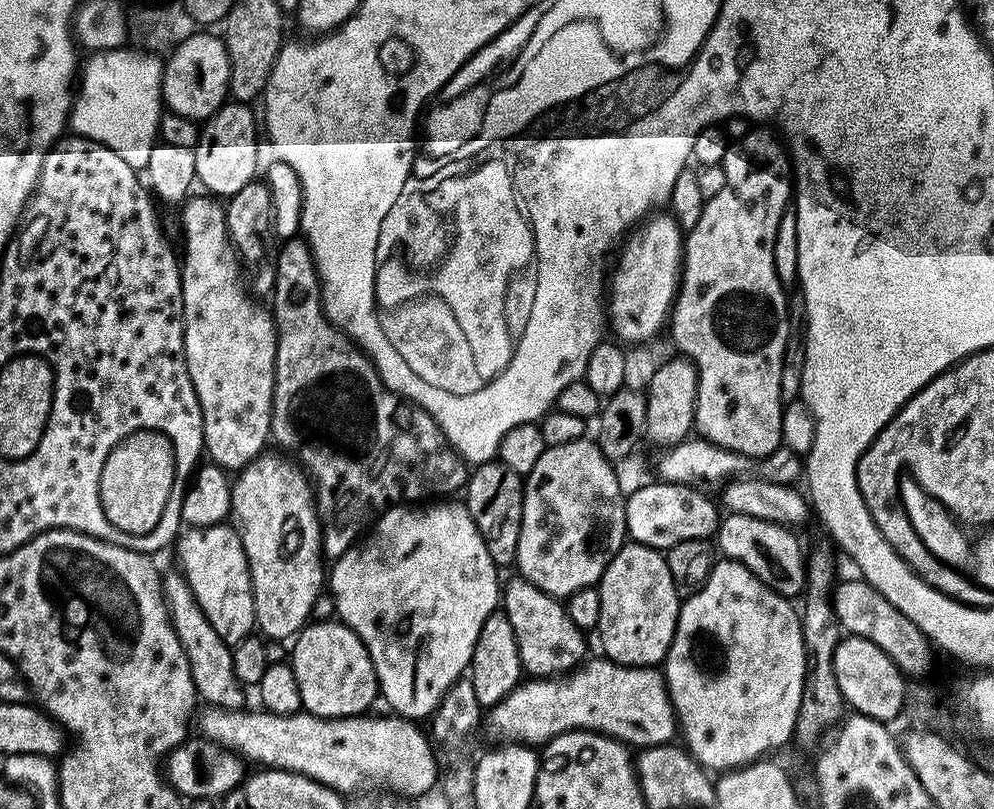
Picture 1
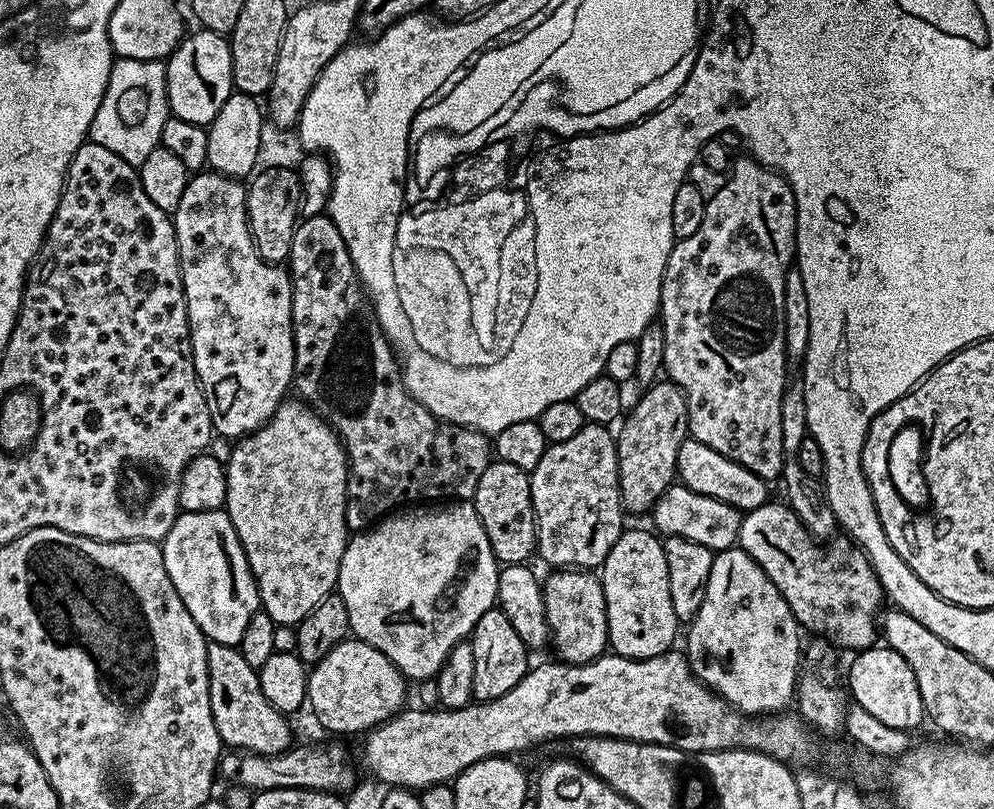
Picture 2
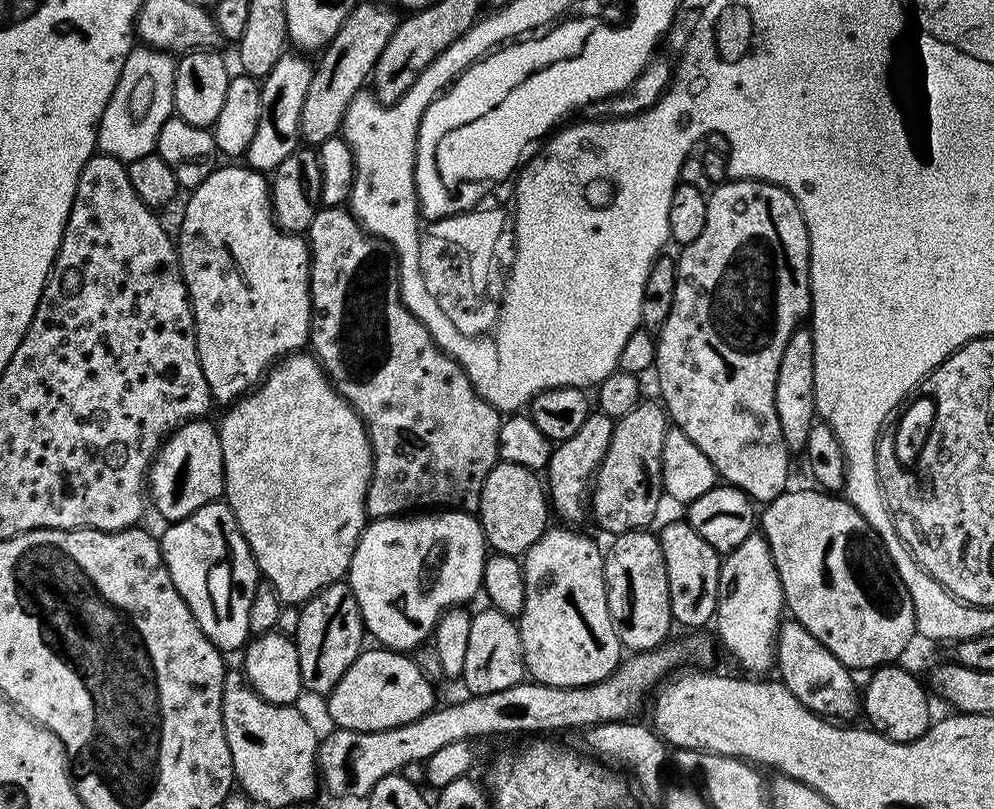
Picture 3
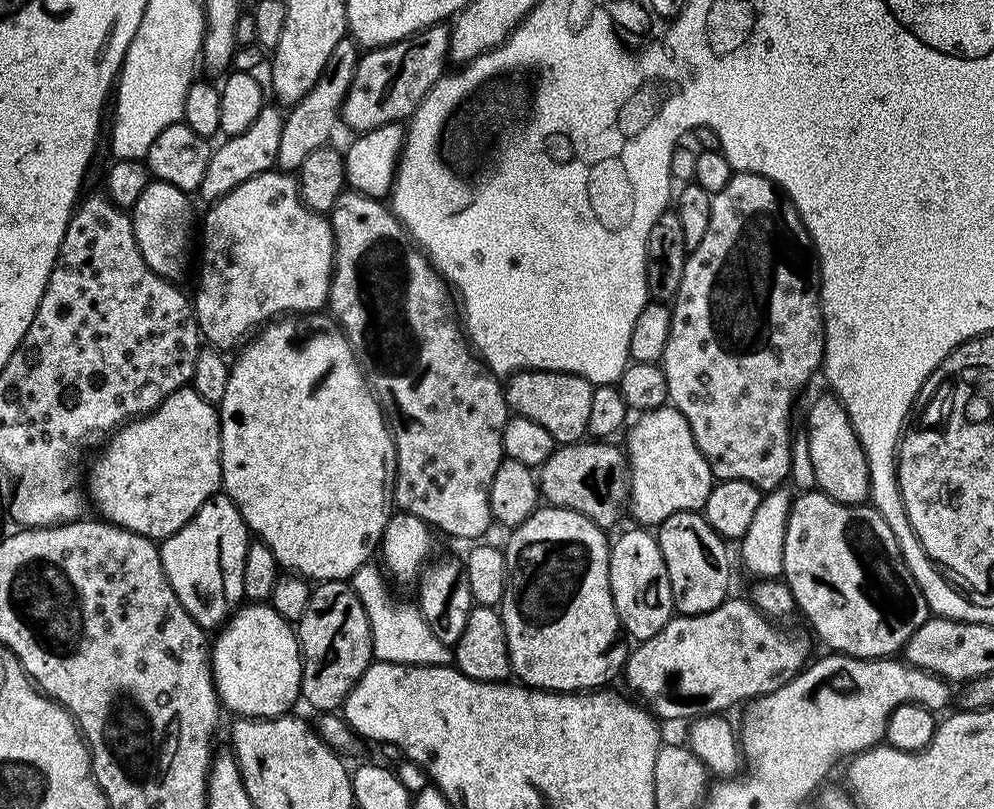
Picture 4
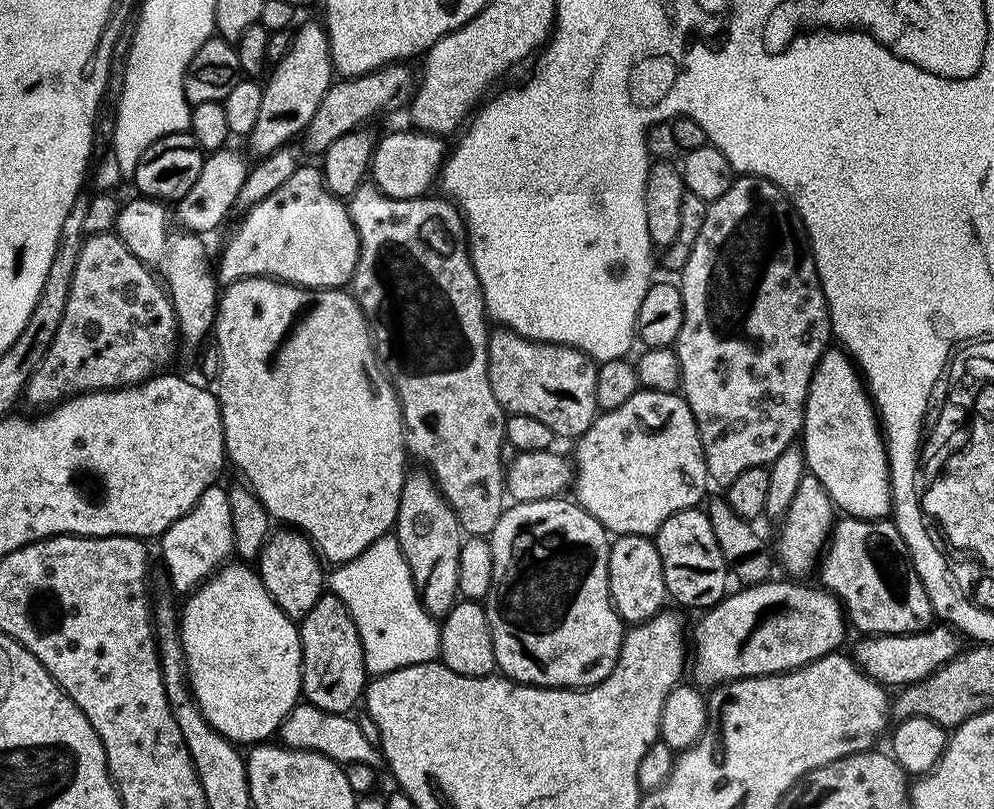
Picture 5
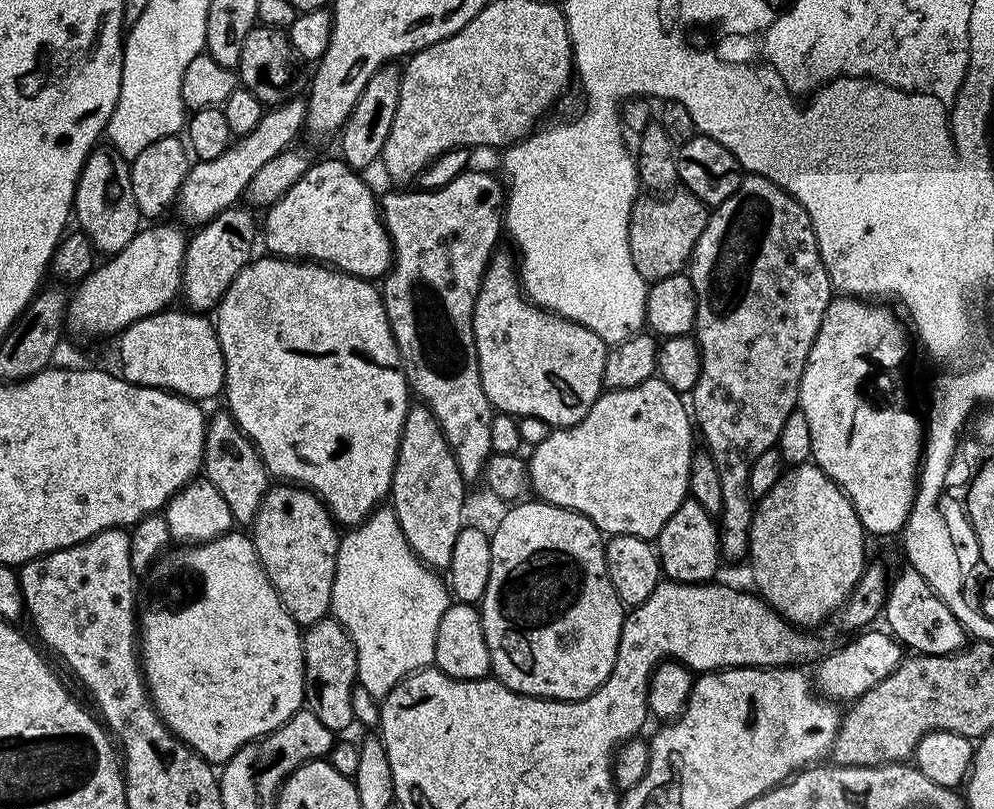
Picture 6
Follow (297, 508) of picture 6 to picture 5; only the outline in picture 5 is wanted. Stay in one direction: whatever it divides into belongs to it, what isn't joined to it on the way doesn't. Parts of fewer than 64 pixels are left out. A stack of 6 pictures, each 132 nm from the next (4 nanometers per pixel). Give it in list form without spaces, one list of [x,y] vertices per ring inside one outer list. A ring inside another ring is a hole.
[[[276,530],[269,536],[258,561],[258,571],[270,598],[291,620],[303,620],[314,602],[326,592],[326,568],[318,555],[316,547],[299,530]]]

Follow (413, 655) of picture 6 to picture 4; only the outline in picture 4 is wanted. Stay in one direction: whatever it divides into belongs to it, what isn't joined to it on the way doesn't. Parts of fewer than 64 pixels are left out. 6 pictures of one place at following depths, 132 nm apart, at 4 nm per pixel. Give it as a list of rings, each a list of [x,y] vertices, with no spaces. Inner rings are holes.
[[[369,562],[350,577],[352,589],[358,594],[368,615],[372,631],[373,657],[377,661],[385,660],[391,664],[451,665],[454,660],[453,649],[449,645],[438,642],[438,638],[430,634],[430,626],[426,626],[420,609],[415,603],[403,604],[400,600],[391,600],[388,597],[388,588],[384,585],[385,573],[379,567],[376,569],[374,565],[375,563]]]

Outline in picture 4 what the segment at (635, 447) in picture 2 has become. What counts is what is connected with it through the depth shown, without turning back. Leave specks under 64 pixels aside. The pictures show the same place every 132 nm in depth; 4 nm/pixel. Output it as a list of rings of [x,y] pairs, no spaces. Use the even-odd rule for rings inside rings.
[[[612,442],[561,444],[538,469],[541,497],[551,507],[574,510],[605,530],[611,530],[624,512],[626,516],[630,504],[629,479],[625,449],[615,448]]]

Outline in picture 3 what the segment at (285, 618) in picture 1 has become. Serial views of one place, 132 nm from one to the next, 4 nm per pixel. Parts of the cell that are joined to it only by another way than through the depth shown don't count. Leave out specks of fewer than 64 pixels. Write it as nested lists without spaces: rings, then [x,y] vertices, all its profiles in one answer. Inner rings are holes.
[[[301,350],[293,352],[276,361],[268,369],[263,380],[246,396],[240,397],[228,412],[218,420],[218,431],[222,442],[222,458],[224,459],[224,494],[228,509],[234,514],[242,534],[246,538],[252,557],[256,560],[259,575],[274,586],[281,605],[300,606],[314,594],[318,594],[328,584],[343,581],[348,575],[348,567],[354,558],[356,543],[364,533],[366,521],[369,519],[366,510],[366,494],[372,481],[372,443],[368,441],[368,430],[358,413],[349,406],[348,401],[340,397],[329,380],[324,368],[315,355]]]

